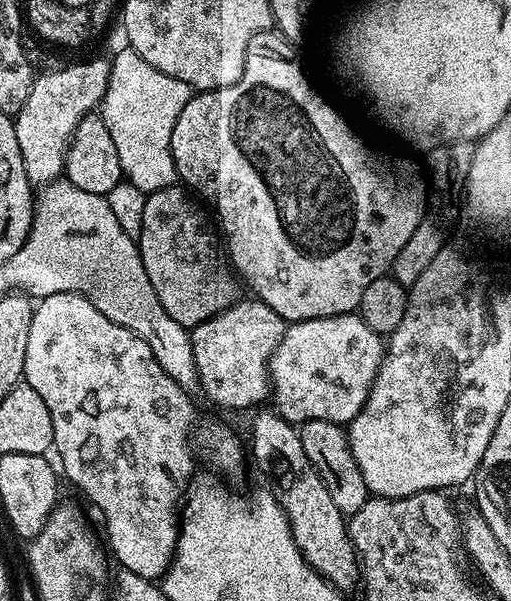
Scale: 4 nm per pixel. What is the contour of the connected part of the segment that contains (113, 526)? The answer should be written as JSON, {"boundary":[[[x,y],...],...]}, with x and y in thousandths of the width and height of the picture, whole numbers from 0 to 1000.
{"boundary":[[[112,489],[80,498],[67,511],[63,546],[55,546],[55,579],[47,579],[47,636],[70,646],[78,666],[94,672],[94,687],[102,692],[104,754],[114,754],[119,787],[186,842],[200,849],[200,862],[207,867],[207,895],[213,917],[231,932],[231,942],[250,952],[266,952],[266,958],[295,965],[315,963],[341,928],[341,915],[348,908],[348,877],[352,874],[352,837],[368,804],[382,794],[380,742],[372,737],[372,714],[387,696],[387,682],[380,677],[374,657],[344,639],[313,606],[305,606],[305,592],[297,592],[297,579],[282,566],[274,566],[250,546],[235,546],[235,539],[219,539],[211,526],[204,526],[170,496],[155,489]]]}

